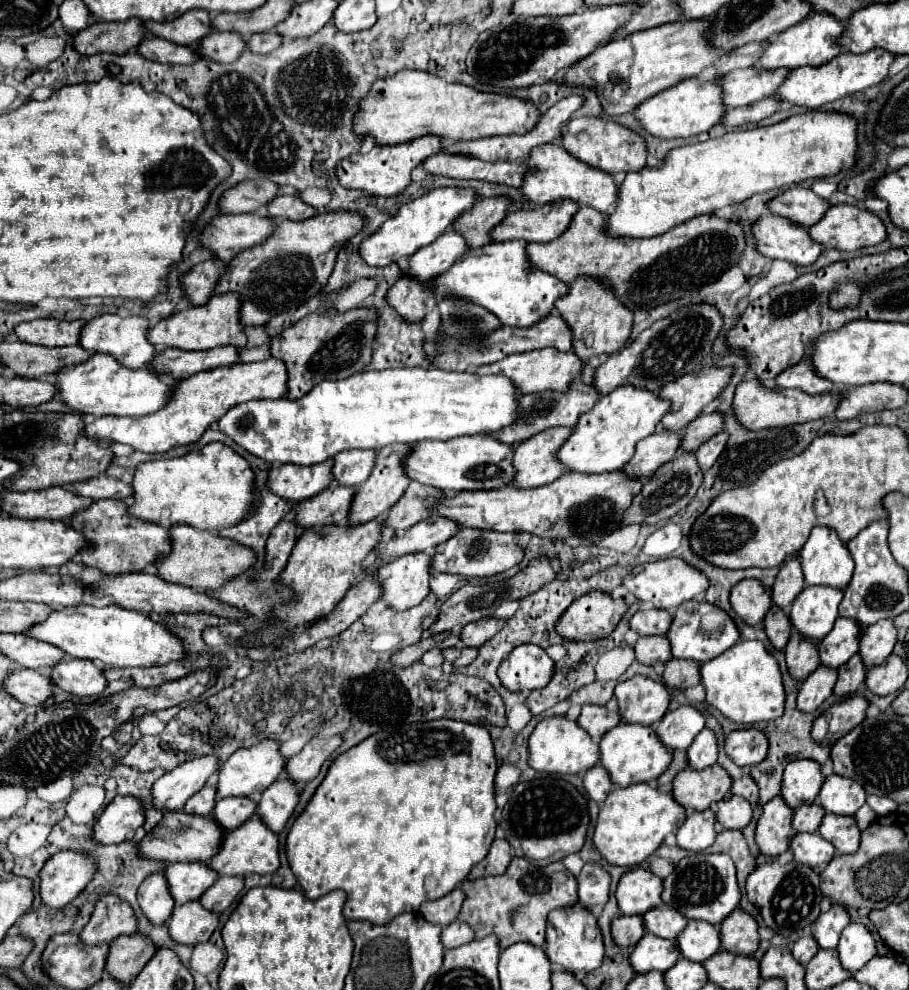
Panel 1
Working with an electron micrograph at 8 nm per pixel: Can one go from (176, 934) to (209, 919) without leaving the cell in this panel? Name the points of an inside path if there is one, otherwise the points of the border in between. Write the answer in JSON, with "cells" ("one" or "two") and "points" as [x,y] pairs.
{"cells":"one","points":[[181,935]]}

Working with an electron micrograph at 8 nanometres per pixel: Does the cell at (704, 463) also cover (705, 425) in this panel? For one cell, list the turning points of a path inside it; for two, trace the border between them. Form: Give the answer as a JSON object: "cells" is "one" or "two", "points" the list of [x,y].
{"cells":"two","points":[[695,452],[705,441],[708,441],[711,437],[724,430]]}

